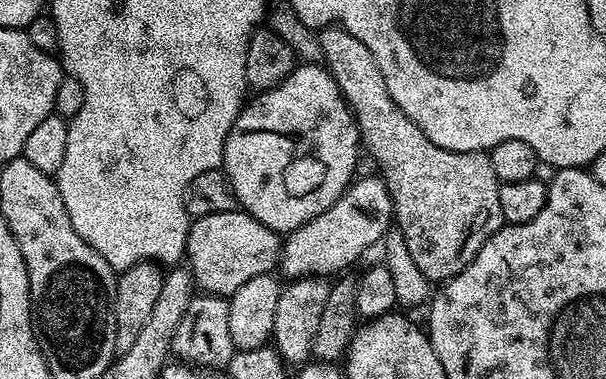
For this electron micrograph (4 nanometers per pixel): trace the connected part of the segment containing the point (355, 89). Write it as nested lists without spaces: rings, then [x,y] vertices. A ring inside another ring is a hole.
[[[338,25],[322,28],[317,36],[322,62],[337,81],[343,99],[355,117],[362,146],[379,166],[377,175],[387,186],[394,226],[404,234],[410,256],[421,273],[432,284],[442,284],[464,271],[477,257],[481,245],[485,245],[485,241],[489,241],[489,237],[493,237],[493,233],[504,226],[500,182],[497,173],[493,173],[490,154],[485,151],[450,151],[441,149],[441,145],[433,145],[433,141],[429,141],[429,137],[425,137],[425,133],[421,133],[421,129],[417,129],[417,125],[413,125],[413,121],[401,113],[397,101],[393,101],[387,92],[381,69],[377,69],[377,61],[373,61],[373,53],[369,53],[369,45],[357,41],[353,33]]]

